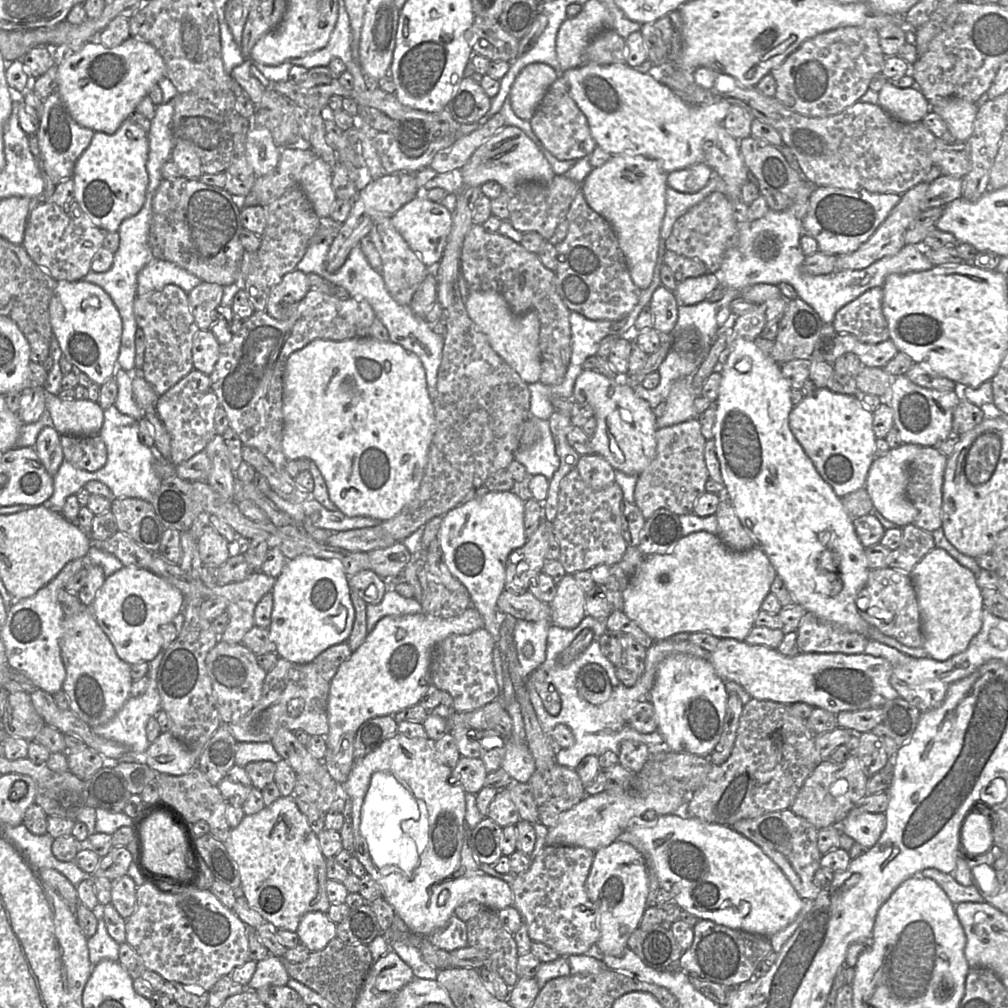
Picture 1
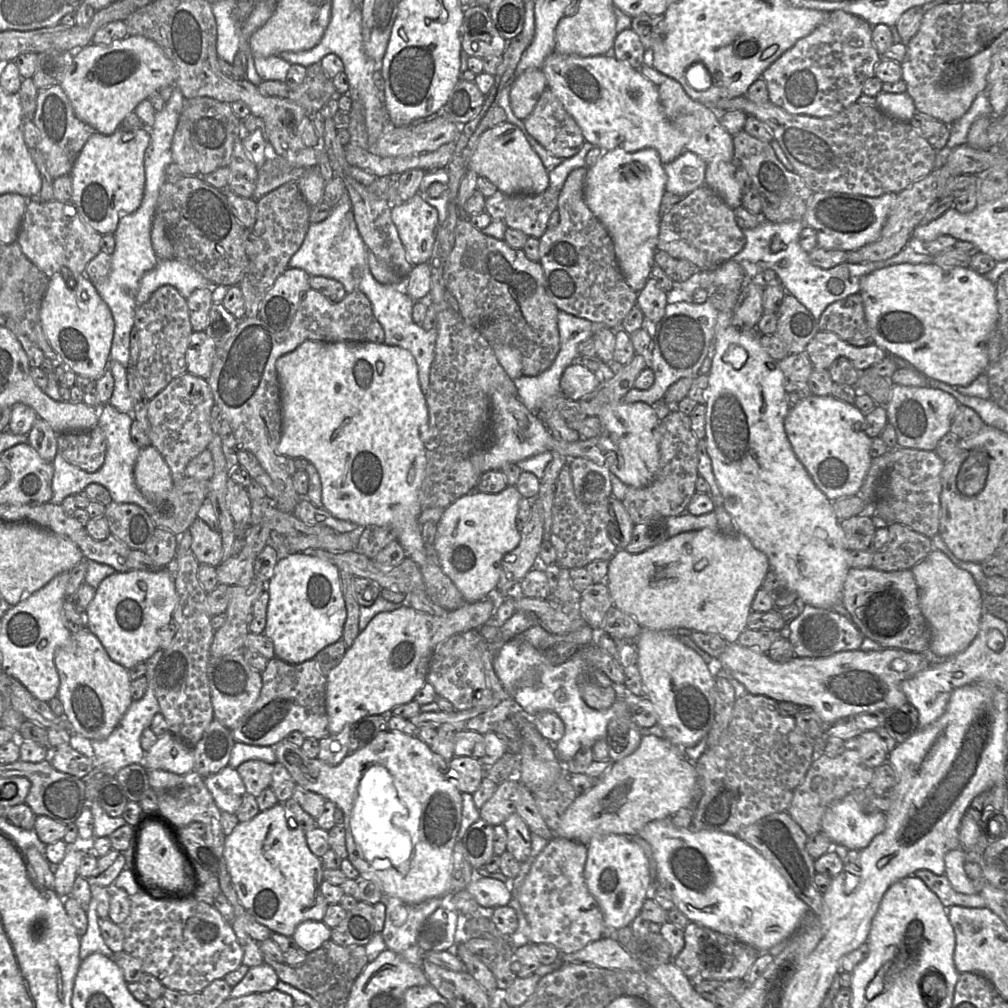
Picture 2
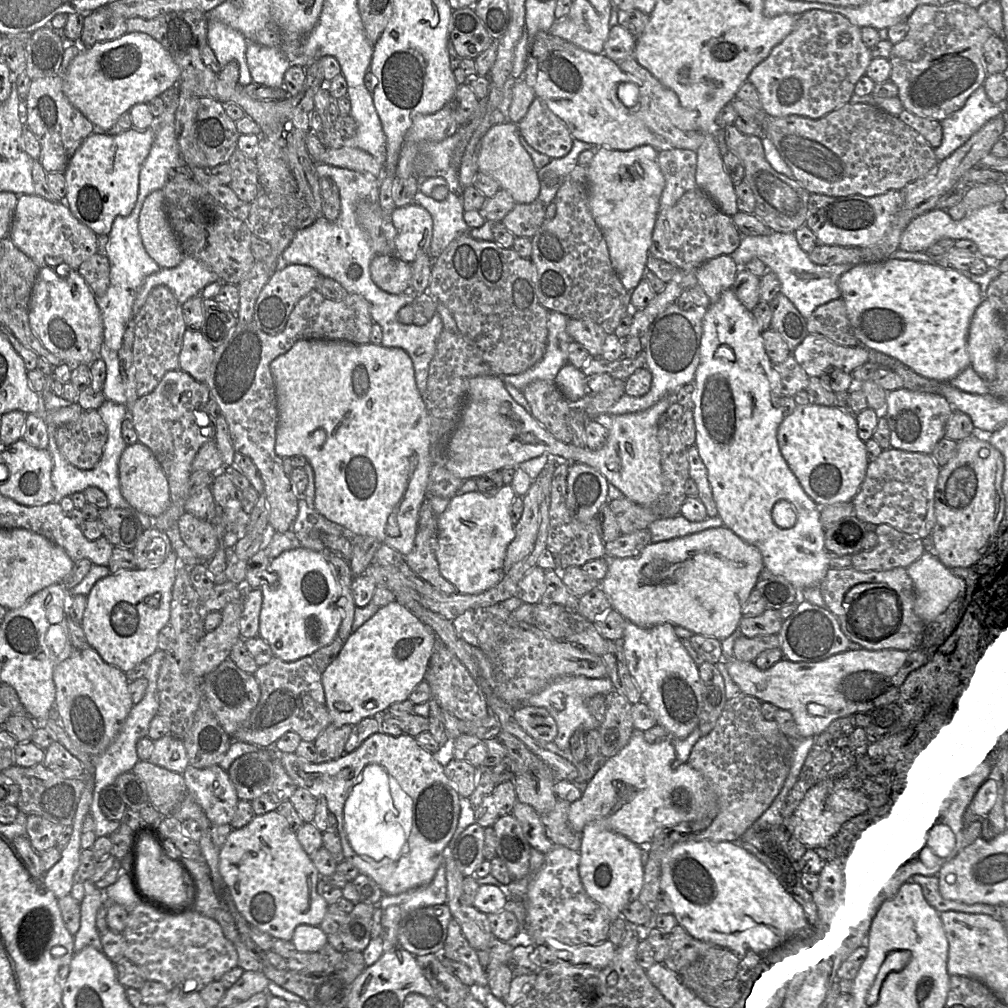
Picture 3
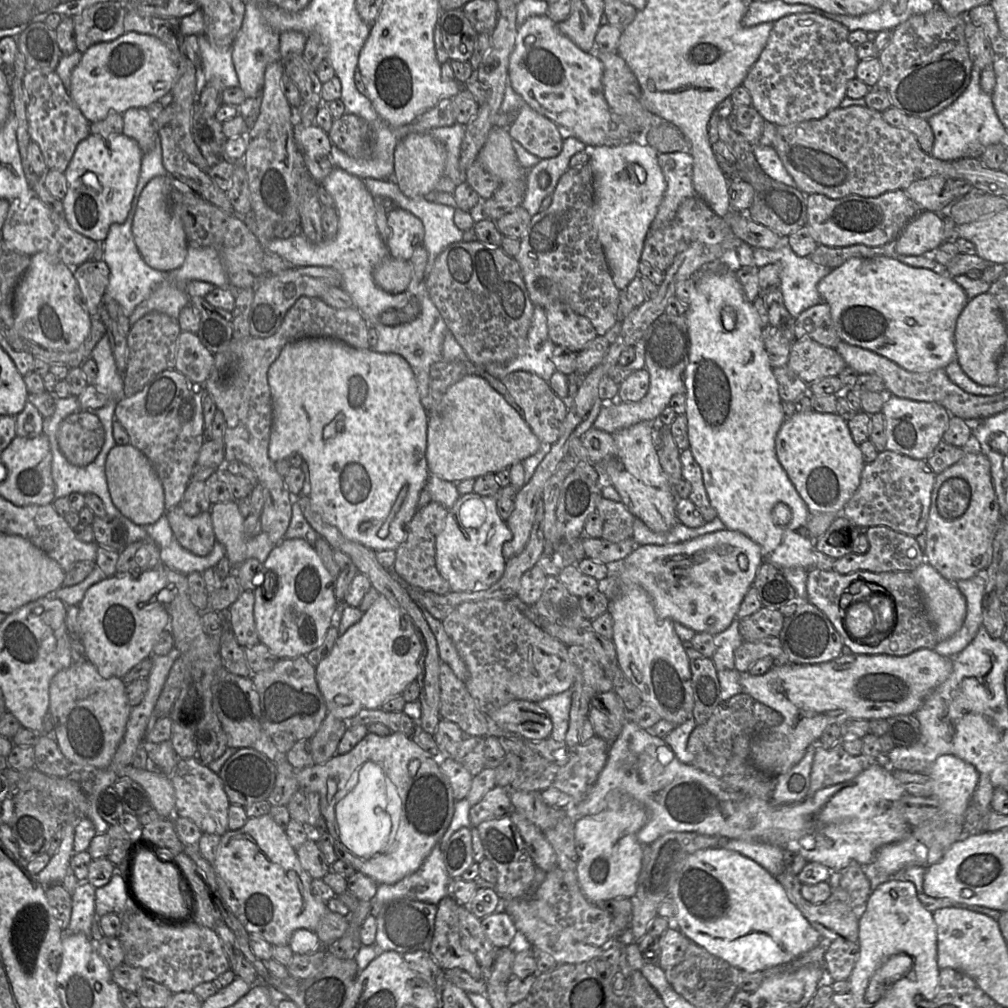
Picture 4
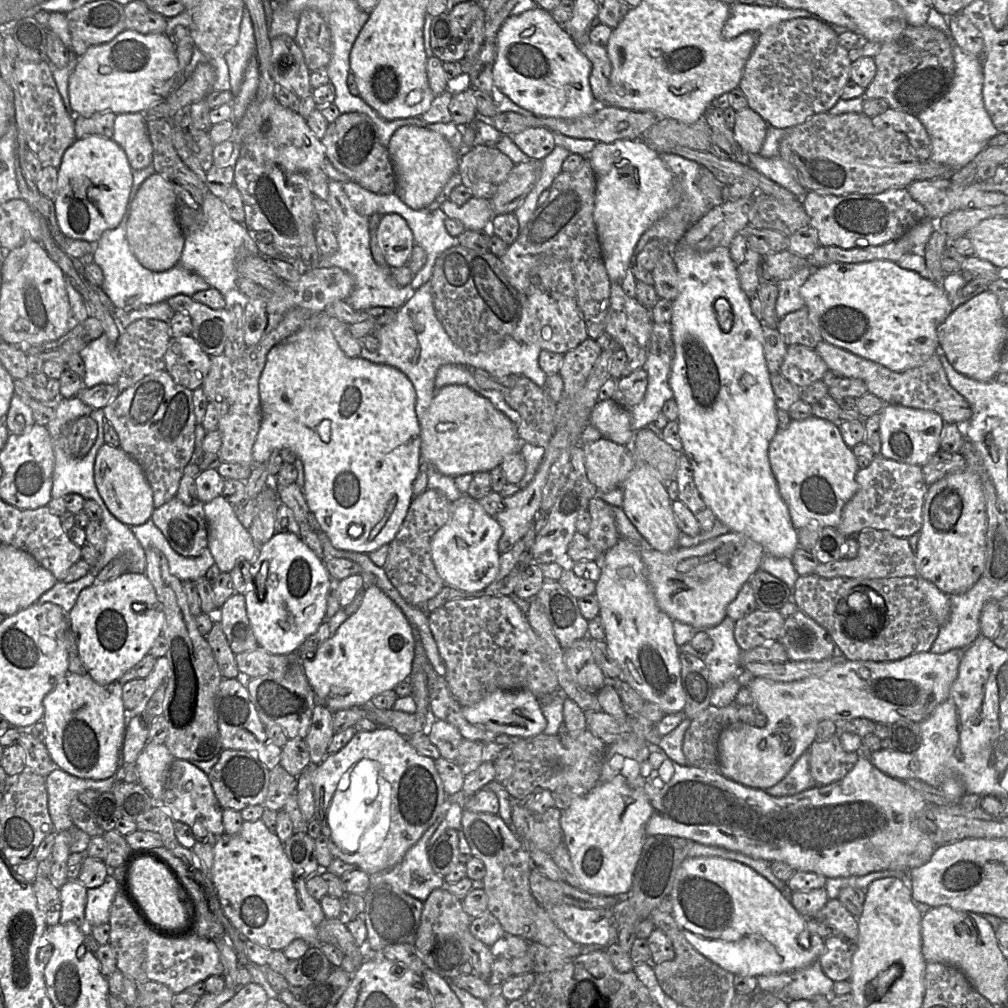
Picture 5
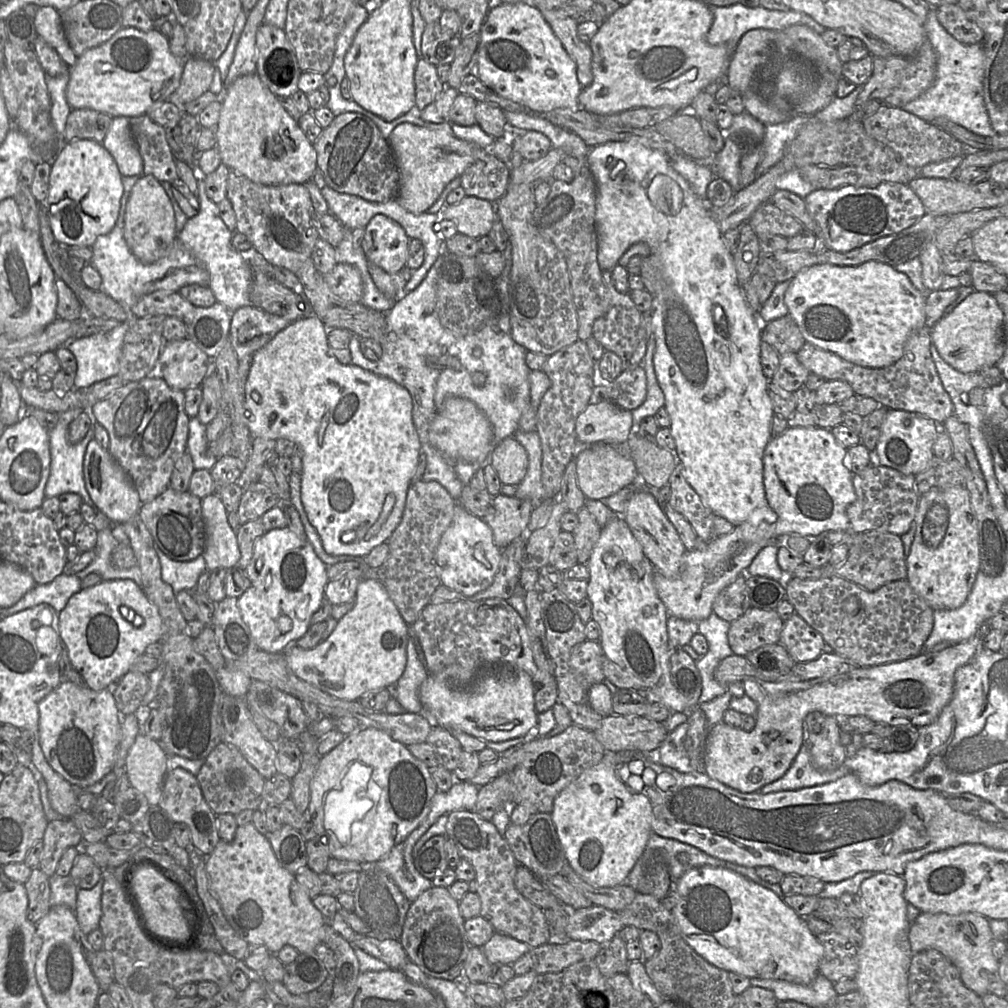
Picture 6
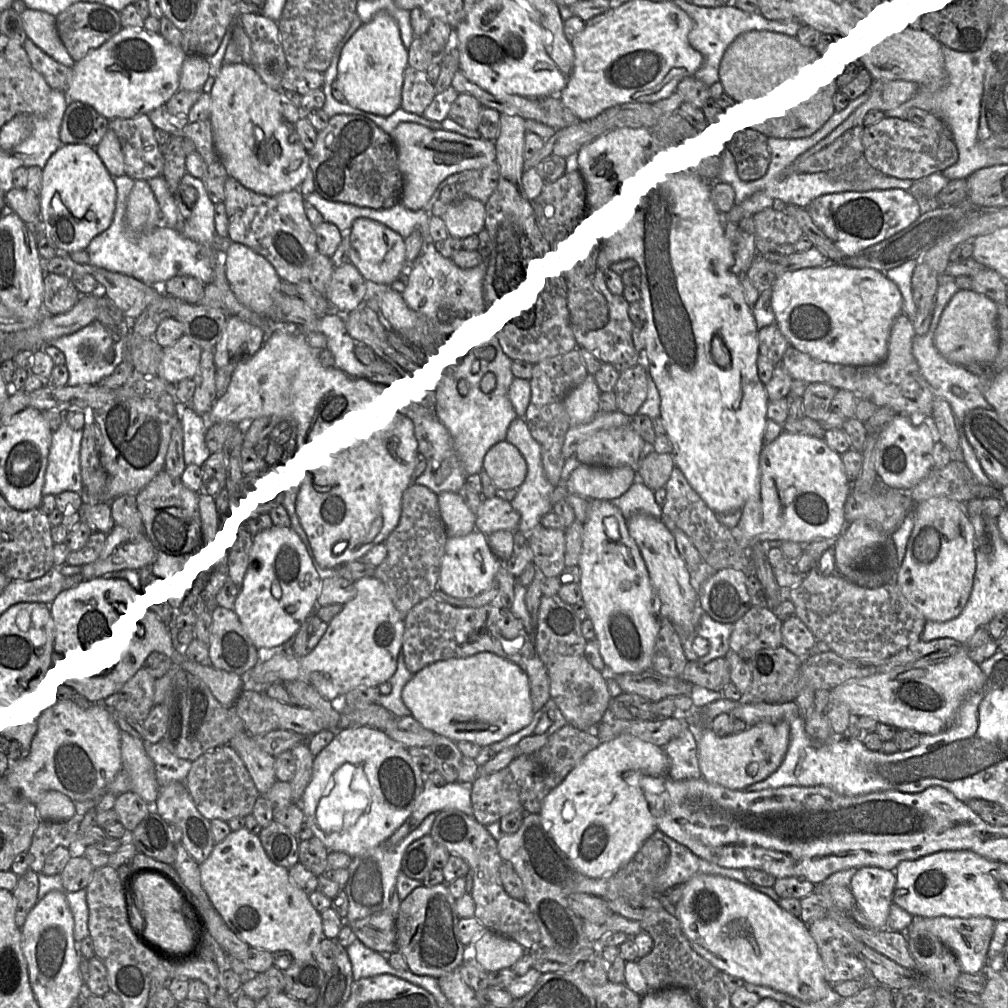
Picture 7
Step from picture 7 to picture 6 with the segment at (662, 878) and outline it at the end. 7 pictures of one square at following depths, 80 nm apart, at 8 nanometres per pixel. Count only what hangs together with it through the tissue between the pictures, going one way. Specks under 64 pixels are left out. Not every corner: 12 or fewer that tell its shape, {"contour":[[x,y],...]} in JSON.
{"contour":[[653,832],[646,849],[667,864],[674,885],[689,869],[709,865],[733,870],[786,896],[780,884],[763,880],[755,868],[710,856]]}

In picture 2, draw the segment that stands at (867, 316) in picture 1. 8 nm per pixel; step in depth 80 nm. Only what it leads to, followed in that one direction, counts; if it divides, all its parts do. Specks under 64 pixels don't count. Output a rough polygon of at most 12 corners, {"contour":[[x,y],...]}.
{"contour":[[859,293],[831,303],[820,331],[853,346],[874,340]]}

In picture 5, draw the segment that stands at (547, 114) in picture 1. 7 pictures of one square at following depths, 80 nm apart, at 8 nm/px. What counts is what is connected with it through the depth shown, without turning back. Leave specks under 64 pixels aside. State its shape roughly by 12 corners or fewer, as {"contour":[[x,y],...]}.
{"contour":[[529,127],[509,137],[532,160],[556,147],[553,132]]}

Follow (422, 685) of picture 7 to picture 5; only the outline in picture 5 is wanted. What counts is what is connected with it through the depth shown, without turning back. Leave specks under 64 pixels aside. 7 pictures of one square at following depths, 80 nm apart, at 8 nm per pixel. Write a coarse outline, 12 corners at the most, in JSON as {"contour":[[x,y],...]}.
{"contour":[[497,690],[462,707],[467,721],[528,738],[547,720],[530,691]]}

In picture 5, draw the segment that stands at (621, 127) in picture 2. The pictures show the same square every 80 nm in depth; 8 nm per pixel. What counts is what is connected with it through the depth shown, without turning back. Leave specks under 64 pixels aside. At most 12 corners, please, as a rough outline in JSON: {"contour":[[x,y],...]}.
{"contour":[[547,10],[498,32],[494,84],[537,116],[599,104],[590,60]]}

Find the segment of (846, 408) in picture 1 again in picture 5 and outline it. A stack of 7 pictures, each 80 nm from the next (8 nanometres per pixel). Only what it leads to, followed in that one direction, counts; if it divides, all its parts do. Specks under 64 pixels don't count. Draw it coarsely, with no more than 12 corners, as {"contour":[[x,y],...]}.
{"contour":[[792,419],[769,461],[796,529],[837,527],[860,469],[839,424]]}

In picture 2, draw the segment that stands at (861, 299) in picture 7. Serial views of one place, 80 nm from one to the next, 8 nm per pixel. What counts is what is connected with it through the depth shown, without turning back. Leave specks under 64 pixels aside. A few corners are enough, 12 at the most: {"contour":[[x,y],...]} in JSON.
{"contour":[[895,264],[858,293],[874,344],[928,379],[989,367],[996,284]]}

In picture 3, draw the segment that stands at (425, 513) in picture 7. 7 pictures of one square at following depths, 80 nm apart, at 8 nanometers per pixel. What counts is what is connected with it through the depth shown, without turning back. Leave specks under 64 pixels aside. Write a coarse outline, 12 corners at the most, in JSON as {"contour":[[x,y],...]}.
{"contour":[[438,527],[417,529],[404,555],[413,572],[445,594],[456,587],[439,571]]}

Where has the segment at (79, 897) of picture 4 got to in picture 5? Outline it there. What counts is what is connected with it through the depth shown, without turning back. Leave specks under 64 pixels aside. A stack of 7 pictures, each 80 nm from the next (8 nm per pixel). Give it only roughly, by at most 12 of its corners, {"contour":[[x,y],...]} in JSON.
{"contour":[[68,879],[59,890],[60,923],[76,923],[86,937],[87,888]]}

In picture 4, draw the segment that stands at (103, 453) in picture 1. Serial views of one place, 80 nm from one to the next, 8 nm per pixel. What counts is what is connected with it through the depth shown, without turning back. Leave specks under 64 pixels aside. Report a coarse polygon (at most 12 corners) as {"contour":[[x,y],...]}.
{"contour":[[69,415],[59,429],[67,460],[87,466],[105,443],[100,418]]}

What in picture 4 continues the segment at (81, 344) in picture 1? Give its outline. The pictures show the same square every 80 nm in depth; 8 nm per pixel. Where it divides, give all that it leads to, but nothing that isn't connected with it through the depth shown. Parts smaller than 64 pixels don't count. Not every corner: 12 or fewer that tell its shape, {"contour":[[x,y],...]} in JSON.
{"contour":[[31,256],[14,294],[18,333],[74,351],[91,330],[74,269]]}

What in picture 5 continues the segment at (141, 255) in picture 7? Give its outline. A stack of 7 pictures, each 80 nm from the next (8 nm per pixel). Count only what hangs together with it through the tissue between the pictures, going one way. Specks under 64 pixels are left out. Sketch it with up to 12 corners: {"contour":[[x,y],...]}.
{"contour":[[134,171],[127,209],[94,246],[102,288],[127,312],[210,288],[180,263],[151,271],[126,234],[140,185],[156,172]]}

